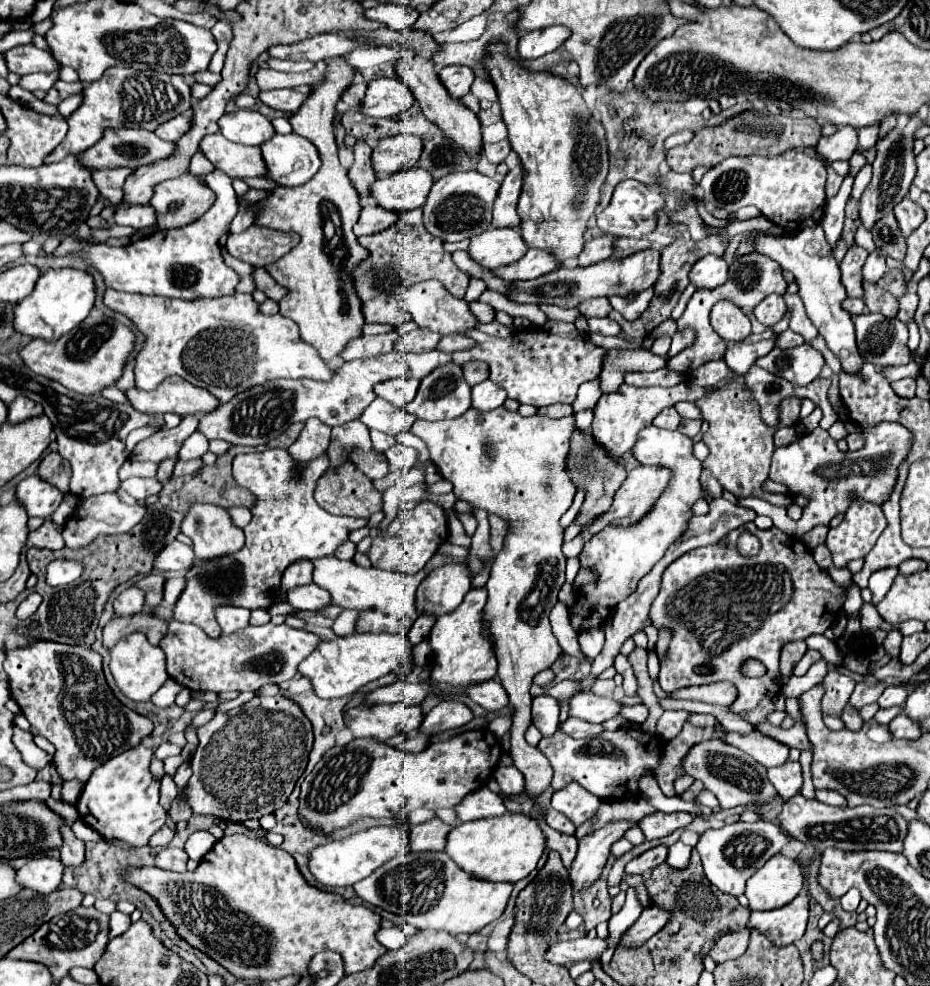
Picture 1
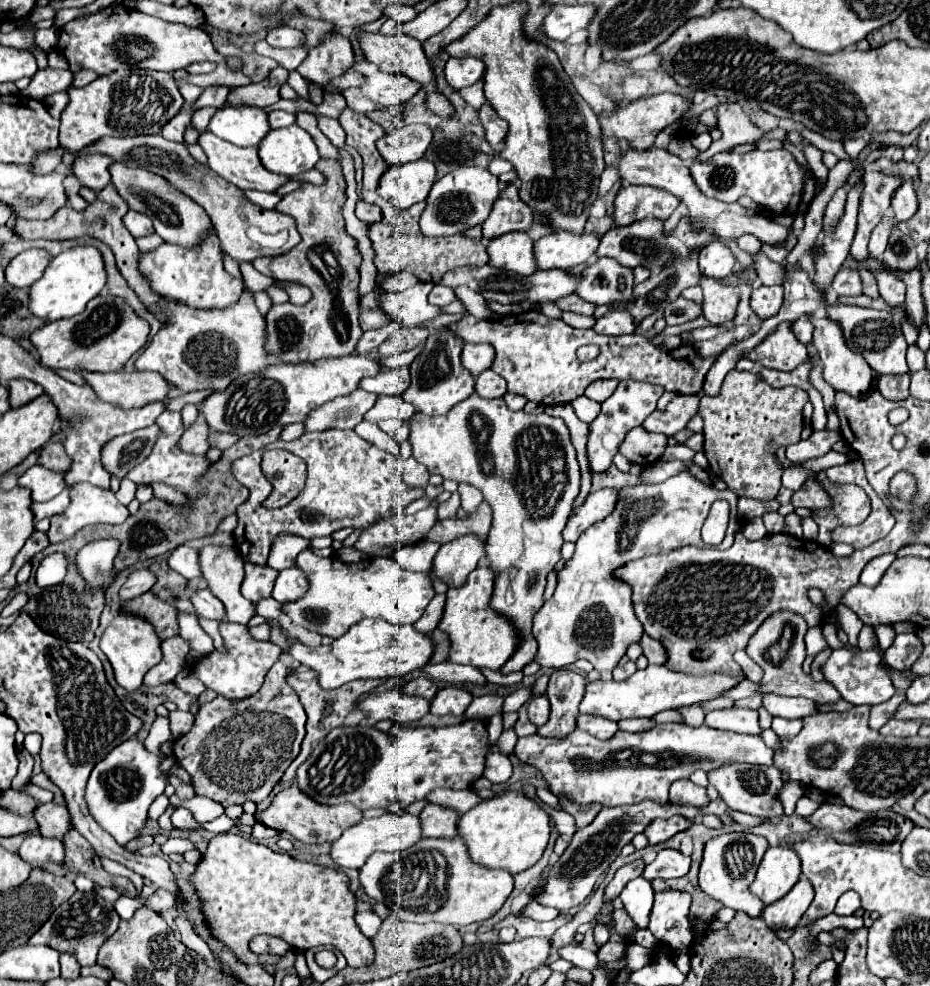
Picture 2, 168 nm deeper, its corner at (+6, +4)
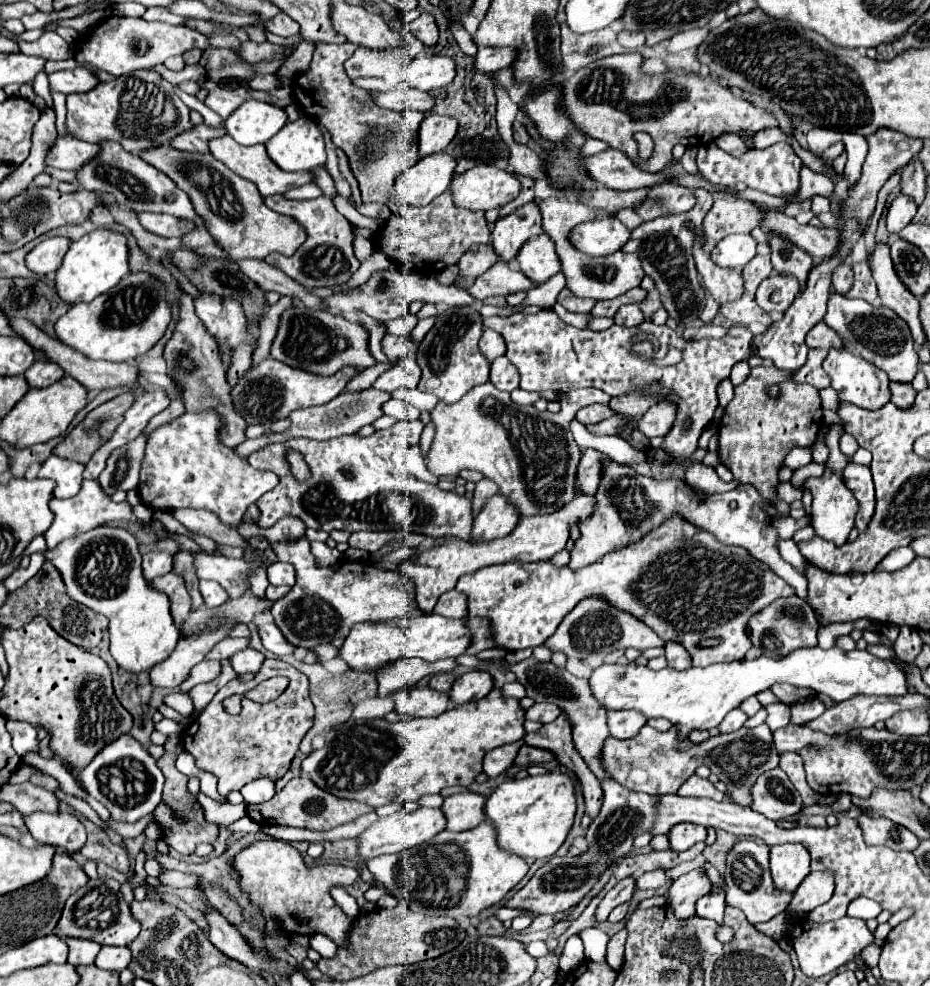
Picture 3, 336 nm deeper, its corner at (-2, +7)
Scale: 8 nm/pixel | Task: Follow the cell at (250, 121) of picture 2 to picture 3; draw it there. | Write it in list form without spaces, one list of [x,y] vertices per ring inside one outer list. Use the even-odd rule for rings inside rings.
[[[246,100],[224,120],[224,126],[238,144],[254,146],[266,144],[286,122],[288,114],[284,108],[258,100]]]

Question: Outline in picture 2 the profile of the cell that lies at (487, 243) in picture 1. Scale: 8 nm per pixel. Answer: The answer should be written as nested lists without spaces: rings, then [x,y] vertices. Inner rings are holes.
[[[524,231],[504,233],[486,241],[486,253],[490,257],[490,265],[508,269],[512,273],[532,273],[536,271],[536,263],[532,257],[532,239]]]

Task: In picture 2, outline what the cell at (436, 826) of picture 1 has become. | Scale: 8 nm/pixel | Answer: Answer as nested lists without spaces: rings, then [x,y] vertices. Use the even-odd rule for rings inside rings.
[[[426,805],[420,813],[422,837],[434,839],[454,839],[456,837],[458,815],[452,809],[444,809],[440,805]]]

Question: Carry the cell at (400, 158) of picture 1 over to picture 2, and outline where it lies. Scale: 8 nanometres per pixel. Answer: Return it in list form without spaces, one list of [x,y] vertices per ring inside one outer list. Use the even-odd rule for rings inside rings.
[[[406,125],[378,139],[378,151],[388,165],[404,165],[416,161],[428,149],[432,141],[432,129],[428,125]]]

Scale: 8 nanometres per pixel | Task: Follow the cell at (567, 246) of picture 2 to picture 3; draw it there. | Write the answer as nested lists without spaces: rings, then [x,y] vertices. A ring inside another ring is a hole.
[[[618,218],[584,222],[572,230],[572,244],[592,256],[608,256],[618,252],[630,238],[630,230]]]

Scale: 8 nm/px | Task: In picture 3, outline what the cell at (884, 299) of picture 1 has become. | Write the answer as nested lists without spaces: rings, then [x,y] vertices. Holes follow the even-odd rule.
[[[846,262],[838,264],[832,270],[832,286],[834,286],[834,290],[838,294],[846,294],[846,290],[850,290],[850,286],[852,286],[852,278],[854,278],[852,268]]]

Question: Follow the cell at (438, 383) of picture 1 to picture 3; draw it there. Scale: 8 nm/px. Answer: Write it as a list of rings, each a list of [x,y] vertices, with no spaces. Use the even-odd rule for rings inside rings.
[[[454,306],[442,314],[436,316],[436,324],[432,330],[424,336],[424,340],[418,346],[418,366],[422,368],[422,380],[418,384],[418,390],[422,392],[434,392],[444,402],[456,402],[460,400],[470,388],[488,382],[490,376],[490,362],[478,348],[478,340],[482,336],[482,316],[474,306]]]

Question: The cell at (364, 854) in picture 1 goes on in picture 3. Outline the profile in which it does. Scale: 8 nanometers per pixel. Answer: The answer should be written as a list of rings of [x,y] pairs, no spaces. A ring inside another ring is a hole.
[[[416,808],[414,812],[400,810],[396,814],[380,818],[376,824],[372,824],[366,832],[362,832],[358,836],[358,840],[360,840],[360,856],[362,858],[374,858],[374,856],[380,856],[380,854],[402,852],[406,848],[418,846],[422,842],[428,842],[430,838],[434,838],[444,828],[446,828],[446,816],[444,816],[444,812],[440,808]]]

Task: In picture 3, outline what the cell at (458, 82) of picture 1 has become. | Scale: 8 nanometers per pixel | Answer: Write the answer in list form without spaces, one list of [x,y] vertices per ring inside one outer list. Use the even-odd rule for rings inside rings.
[[[512,46],[480,48],[478,56],[474,58],[474,64],[476,64],[476,70],[480,70],[484,74],[492,74],[502,68],[508,68],[514,58],[516,58],[516,48],[512,48]]]

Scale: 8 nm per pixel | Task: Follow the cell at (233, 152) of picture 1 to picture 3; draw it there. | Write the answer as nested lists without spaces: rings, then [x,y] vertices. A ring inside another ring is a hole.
[[[224,136],[224,138],[216,138],[210,142],[210,152],[216,160],[224,162],[232,172],[236,172],[238,176],[250,180],[256,184],[258,192],[262,196],[272,196],[272,194],[284,194],[286,190],[290,188],[296,188],[296,186],[304,186],[308,182],[314,180],[314,174],[312,172],[284,172],[280,170],[272,160],[270,156],[266,154],[266,146],[240,146],[238,142],[234,142],[230,136]]]

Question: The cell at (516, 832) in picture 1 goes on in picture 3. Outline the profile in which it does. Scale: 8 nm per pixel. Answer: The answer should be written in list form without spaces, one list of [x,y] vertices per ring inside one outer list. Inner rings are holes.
[[[556,770],[542,776],[502,782],[486,800],[486,816],[498,830],[498,842],[504,850],[528,860],[550,858],[564,844],[576,816],[574,778]]]

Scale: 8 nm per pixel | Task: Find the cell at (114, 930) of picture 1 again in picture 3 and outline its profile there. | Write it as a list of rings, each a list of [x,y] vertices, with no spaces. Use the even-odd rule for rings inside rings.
[[[163,869],[159,880],[162,885],[172,888],[201,887],[200,878],[197,874],[186,874],[176,870]]]

